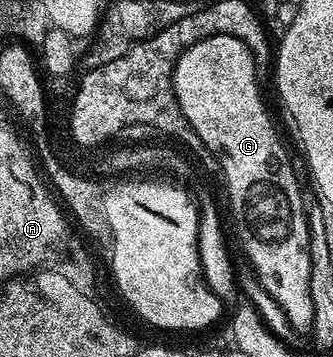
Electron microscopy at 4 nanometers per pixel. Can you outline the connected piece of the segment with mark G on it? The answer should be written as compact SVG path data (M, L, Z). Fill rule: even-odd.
M214 34L200 42L194 42L190 48L183 51L175 62L175 68L171 74L171 84L174 87L176 99L180 104L184 118L195 130L209 150L212 156L219 162L222 170L222 181L227 184L227 198L231 201L231 214L235 217L235 230L239 233L239 242L243 245L243 250L247 253L247 258L251 261L251 266L255 269L255 274L259 277L259 282L263 285L263 290L279 305L281 313L287 317L287 322L295 330L310 331L313 324L313 296L309 292L309 276L311 275L311 236L307 233L307 213L303 211L304 191L299 191L299 182L295 179L295 170L291 167L291 158L287 155L287 150L283 147L283 142L279 139L279 134L275 131L275 126L271 123L271 118L267 115L267 110L263 107L263 98L259 95L260 79L255 73L255 61L245 48L241 40L237 40L228 34Z

